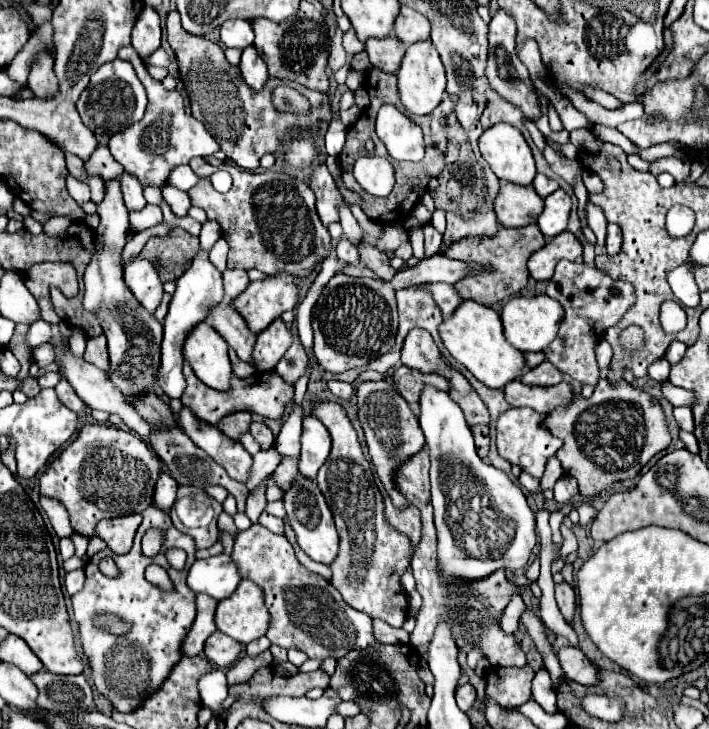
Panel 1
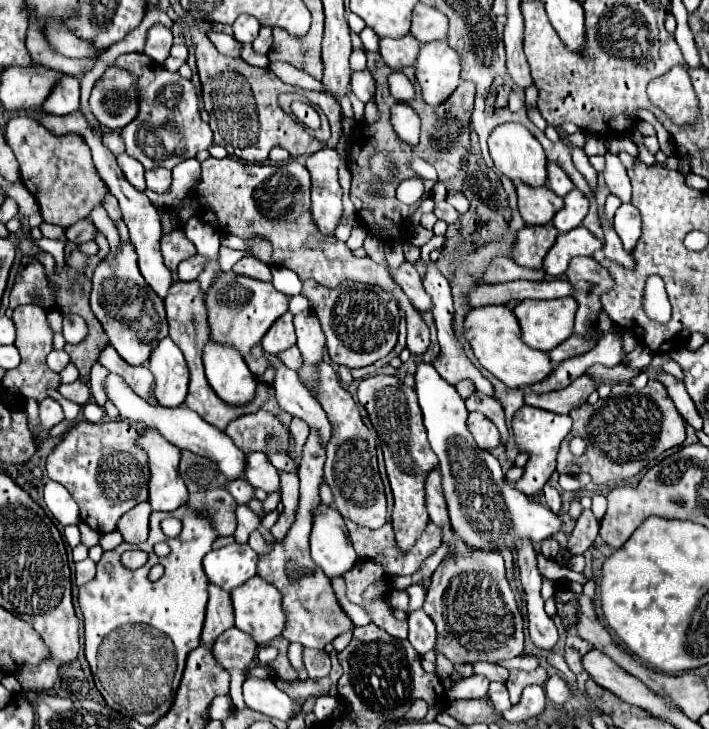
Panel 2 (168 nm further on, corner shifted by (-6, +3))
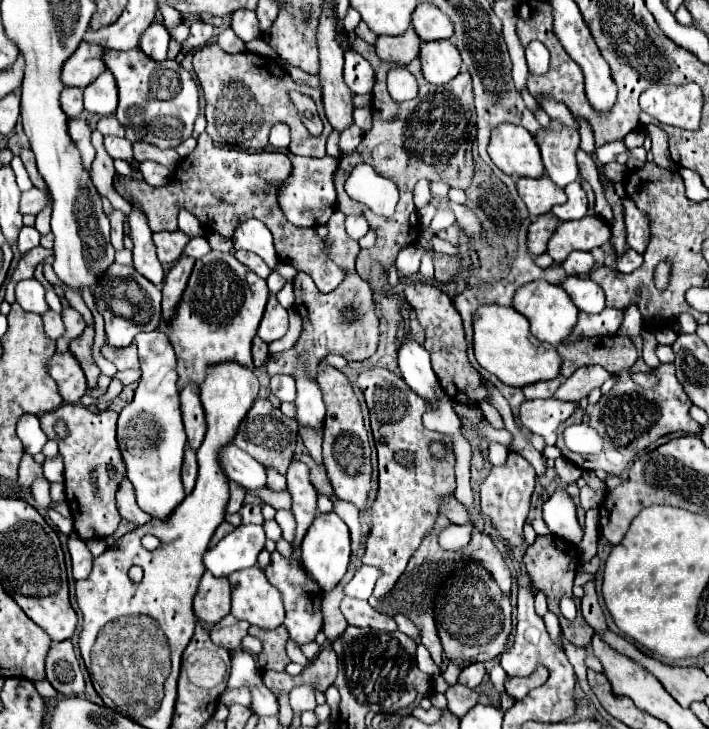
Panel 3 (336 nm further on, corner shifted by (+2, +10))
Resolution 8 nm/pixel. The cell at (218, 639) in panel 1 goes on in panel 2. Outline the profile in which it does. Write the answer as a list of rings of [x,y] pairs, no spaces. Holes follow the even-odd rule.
[[[236,627],[224,631],[212,647],[216,661],[230,673],[230,697],[236,707],[246,707],[242,701],[242,683],[248,667],[254,661],[258,645],[252,637]]]

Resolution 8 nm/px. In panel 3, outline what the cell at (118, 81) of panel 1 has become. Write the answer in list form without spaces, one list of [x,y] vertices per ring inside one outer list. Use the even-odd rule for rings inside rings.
[[[106,70],[90,86],[84,88],[84,108],[90,114],[112,116],[118,106],[118,88],[112,72]]]

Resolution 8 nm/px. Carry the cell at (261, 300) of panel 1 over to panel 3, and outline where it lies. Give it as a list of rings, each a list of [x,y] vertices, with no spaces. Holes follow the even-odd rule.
[[[212,250],[194,264],[174,316],[158,324],[158,330],[168,336],[176,352],[178,390],[190,382],[200,386],[206,378],[206,370],[220,362],[238,362],[246,368],[254,368],[250,346],[262,320],[268,296],[270,292],[266,288],[266,280],[252,274],[228,252]]]

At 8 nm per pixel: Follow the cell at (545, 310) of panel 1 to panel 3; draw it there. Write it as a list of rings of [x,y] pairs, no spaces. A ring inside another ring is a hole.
[[[534,280],[534,282],[528,282],[522,288],[518,288],[516,296],[514,296],[514,308],[530,320],[530,332],[538,340],[548,342],[552,346],[558,346],[562,340],[566,340],[578,322],[578,310],[570,302],[566,290],[562,286],[550,284],[546,280]]]

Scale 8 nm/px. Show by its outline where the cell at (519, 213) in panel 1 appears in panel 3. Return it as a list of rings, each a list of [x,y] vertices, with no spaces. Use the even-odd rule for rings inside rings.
[[[546,174],[540,178],[520,178],[516,184],[518,194],[526,202],[532,216],[546,214],[552,210],[552,206],[566,202],[564,188],[556,186]]]

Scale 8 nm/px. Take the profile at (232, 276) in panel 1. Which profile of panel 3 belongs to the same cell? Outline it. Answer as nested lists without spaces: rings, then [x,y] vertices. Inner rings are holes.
[[[238,250],[238,252],[236,252],[236,258],[238,258],[238,260],[240,260],[248,270],[252,270],[254,274],[258,274],[260,278],[268,278],[268,274],[272,272],[272,270],[266,266],[266,262],[264,262],[260,256],[252,254],[252,252]]]

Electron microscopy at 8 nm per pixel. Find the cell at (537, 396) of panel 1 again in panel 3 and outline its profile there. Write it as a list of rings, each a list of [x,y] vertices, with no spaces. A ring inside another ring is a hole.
[[[582,366],[562,382],[562,386],[556,392],[556,398],[568,402],[580,402],[582,398],[588,398],[588,394],[594,388],[600,388],[610,376],[612,374],[600,366]]]

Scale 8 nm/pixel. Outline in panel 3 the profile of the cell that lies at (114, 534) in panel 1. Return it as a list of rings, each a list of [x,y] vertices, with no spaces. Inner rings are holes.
[[[122,480],[120,486],[118,486],[118,492],[116,492],[116,504],[118,504],[118,512],[122,518],[130,520],[130,522],[136,522],[136,524],[146,524],[152,520],[150,514],[146,514],[144,510],[138,508],[136,504],[136,496],[134,496],[134,490],[132,490],[132,484],[128,480]]]

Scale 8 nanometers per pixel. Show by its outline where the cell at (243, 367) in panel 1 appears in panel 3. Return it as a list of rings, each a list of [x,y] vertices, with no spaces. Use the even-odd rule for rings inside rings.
[[[258,336],[252,342],[252,356],[254,356],[254,366],[256,368],[264,366],[266,360],[268,360],[268,344],[264,344],[264,340],[258,338]]]

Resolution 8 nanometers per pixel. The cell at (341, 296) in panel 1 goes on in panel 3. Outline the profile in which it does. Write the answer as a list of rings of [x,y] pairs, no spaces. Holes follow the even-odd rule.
[[[336,210],[332,214],[332,218],[328,220],[326,226],[328,226],[326,238],[331,242],[328,254],[338,266],[346,271],[346,278],[336,290],[324,294],[316,288],[316,284],[312,282],[312,278],[308,274],[298,272],[298,276],[293,281],[294,307],[302,317],[302,334],[290,352],[280,352],[280,354],[270,356],[270,360],[266,364],[266,370],[270,376],[276,376],[276,374],[294,376],[296,368],[304,368],[314,378],[314,368],[326,354],[342,354],[348,362],[356,362],[356,360],[366,360],[376,352],[380,332],[378,332],[378,318],[374,312],[372,290],[358,276],[355,269],[360,246],[356,240],[352,240],[346,234],[344,214],[340,210]],[[298,280],[300,280],[300,290],[298,290]]]

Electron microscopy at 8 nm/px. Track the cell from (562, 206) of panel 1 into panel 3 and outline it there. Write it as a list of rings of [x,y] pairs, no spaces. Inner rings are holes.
[[[576,180],[576,182],[568,184],[564,190],[566,190],[568,200],[562,206],[554,206],[552,208],[552,214],[556,214],[560,222],[584,218],[586,216],[586,210],[588,210],[588,200],[586,200],[586,192],[582,190],[580,182]]]

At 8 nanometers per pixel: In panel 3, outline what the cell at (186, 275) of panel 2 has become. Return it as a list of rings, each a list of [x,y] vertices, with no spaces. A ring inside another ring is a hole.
[[[198,236],[198,238],[192,238],[192,240],[188,242],[188,246],[184,248],[184,254],[192,256],[194,260],[198,260],[198,258],[202,258],[204,254],[208,254],[210,250],[212,250],[212,248],[210,248],[208,240],[206,240],[204,236]]]

